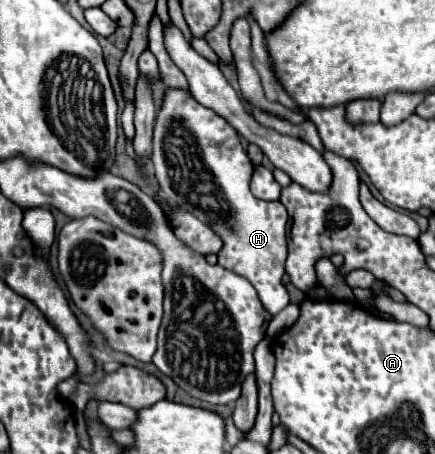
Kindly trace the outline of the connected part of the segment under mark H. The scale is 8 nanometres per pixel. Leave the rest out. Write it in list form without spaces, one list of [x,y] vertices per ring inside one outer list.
[[[169,89],[165,93],[163,107],[157,113],[151,161],[165,197],[195,215],[205,225],[209,225],[223,239],[223,249],[219,251],[219,265],[245,277],[257,289],[257,295],[269,313],[279,313],[281,309],[285,309],[289,305],[289,293],[283,287],[281,277],[285,273],[287,259],[287,211],[281,201],[261,201],[251,195],[249,181],[253,165],[245,149],[241,147],[237,131],[223,117],[199,105],[189,91],[185,93],[179,89]]]

